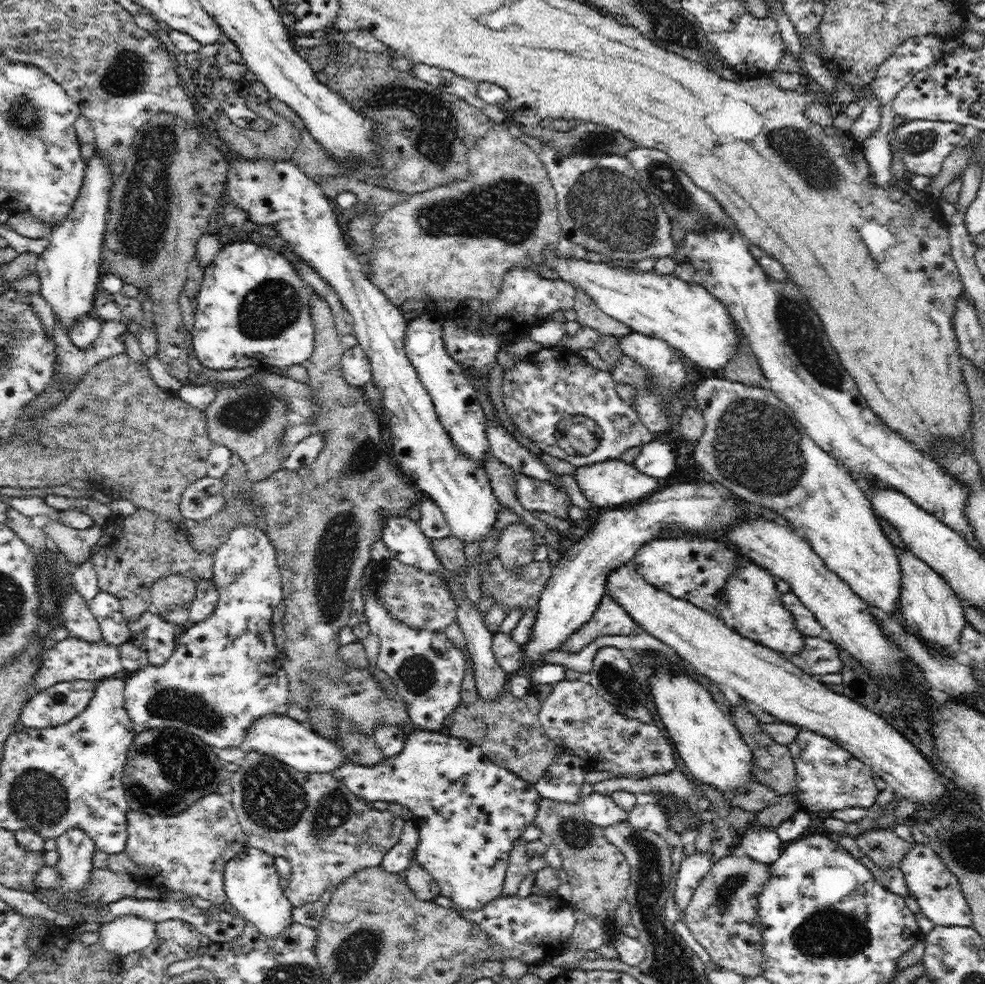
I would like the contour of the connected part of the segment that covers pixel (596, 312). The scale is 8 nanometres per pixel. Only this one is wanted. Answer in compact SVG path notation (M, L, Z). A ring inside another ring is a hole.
M575 288L575 304L573 310L576 311L577 321L582 326L588 326L600 333L600 336L611 335L616 338L622 338L625 335L633 333L630 327L610 316L607 316L594 303L592 298L586 295L586 291Z

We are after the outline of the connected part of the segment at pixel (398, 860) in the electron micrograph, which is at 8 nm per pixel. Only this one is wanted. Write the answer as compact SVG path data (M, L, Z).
M412 820L404 823L400 842L382 858L382 869L390 873L404 873L415 862L414 856L419 844L420 834L418 825Z

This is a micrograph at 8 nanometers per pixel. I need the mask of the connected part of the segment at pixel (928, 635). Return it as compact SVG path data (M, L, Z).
M896 547L896 553L898 553L900 572L902 572L899 598L900 612L906 619L907 625L915 630L915 635L934 649L948 653L948 648L952 644L959 644L958 638L960 638L962 628L967 622L962 602L948 581L930 569L930 566L916 557L909 548Z

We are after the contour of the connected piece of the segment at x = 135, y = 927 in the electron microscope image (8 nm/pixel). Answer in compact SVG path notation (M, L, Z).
M125 915L100 924L99 943L119 957L144 950L155 937L157 923L134 915Z

